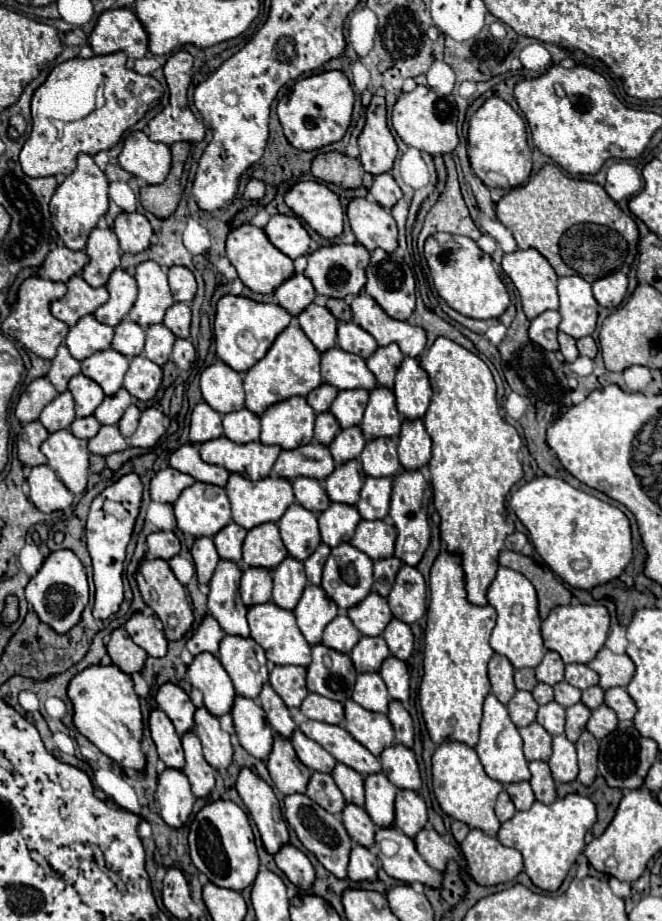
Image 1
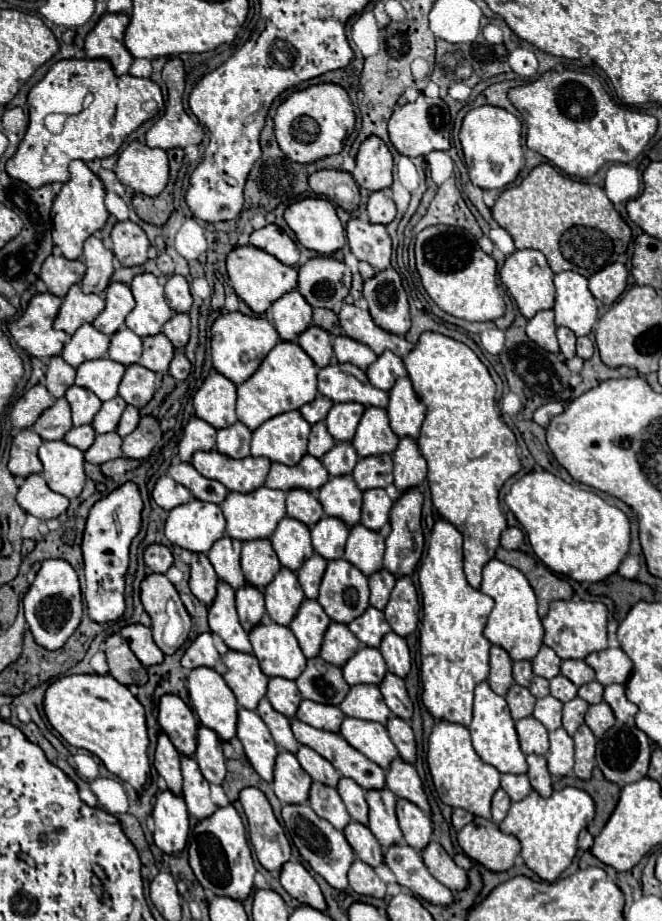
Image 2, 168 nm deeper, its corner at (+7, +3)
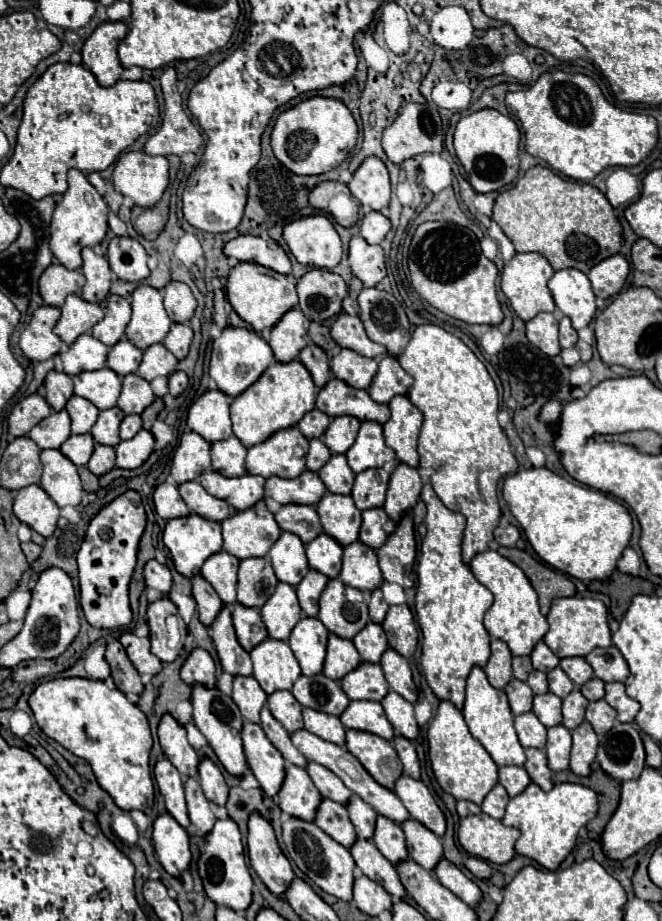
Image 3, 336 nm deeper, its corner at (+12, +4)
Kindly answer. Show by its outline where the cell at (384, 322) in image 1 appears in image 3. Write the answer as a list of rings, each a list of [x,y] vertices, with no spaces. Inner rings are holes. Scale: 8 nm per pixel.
[[[342,313],[342,315],[334,321],[330,333],[332,333],[332,339],[334,339],[340,347],[352,349],[352,351],[356,351],[356,353],[360,353],[360,355],[364,355],[364,357],[376,357],[376,355],[384,355],[384,353],[386,353],[384,347],[380,347],[378,343],[374,343],[374,341],[368,339],[362,321],[360,321],[356,315],[346,315],[346,313]]]

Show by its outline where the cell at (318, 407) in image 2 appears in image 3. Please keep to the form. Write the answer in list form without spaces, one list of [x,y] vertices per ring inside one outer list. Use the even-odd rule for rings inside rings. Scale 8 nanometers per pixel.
[[[312,409],[308,415],[302,417],[302,421],[298,423],[298,429],[302,431],[302,435],[306,439],[320,439],[324,435],[324,431],[328,429],[328,425],[330,425],[328,415]]]

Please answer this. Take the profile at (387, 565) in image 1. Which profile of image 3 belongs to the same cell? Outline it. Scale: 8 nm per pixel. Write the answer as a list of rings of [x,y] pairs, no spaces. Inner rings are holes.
[[[372,591],[370,599],[368,599],[368,609],[370,609],[370,621],[372,623],[382,623],[388,611],[388,603],[382,597],[382,591]]]

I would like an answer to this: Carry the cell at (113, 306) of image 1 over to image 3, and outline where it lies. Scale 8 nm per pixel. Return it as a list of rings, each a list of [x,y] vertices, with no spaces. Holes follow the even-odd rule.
[[[110,295],[106,303],[106,315],[100,323],[96,323],[96,327],[92,327],[92,335],[108,347],[116,345],[124,337],[124,329],[130,323],[130,315],[130,299]]]

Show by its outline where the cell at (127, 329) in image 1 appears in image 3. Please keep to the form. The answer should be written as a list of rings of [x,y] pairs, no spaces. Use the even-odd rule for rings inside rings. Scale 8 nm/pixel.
[[[122,339],[114,347],[110,347],[106,367],[112,369],[116,375],[126,377],[130,373],[136,373],[140,361],[142,361],[142,351],[132,343],[128,343],[128,339]]]

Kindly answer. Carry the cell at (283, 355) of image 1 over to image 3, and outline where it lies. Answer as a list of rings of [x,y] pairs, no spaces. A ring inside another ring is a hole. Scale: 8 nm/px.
[[[300,361],[274,363],[262,373],[262,377],[252,387],[248,387],[242,395],[238,395],[232,401],[230,417],[234,435],[242,441],[246,449],[264,443],[276,431],[294,427],[308,411],[314,409],[314,401],[316,401],[316,385],[308,369]]]

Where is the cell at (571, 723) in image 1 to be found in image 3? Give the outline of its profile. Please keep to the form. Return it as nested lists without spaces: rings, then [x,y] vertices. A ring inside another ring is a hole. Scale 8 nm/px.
[[[574,689],[574,691],[564,699],[564,705],[562,705],[564,721],[562,721],[562,725],[568,727],[568,729],[578,727],[578,725],[584,721],[584,711],[586,711],[586,707],[588,707],[588,699],[586,699],[578,689]]]

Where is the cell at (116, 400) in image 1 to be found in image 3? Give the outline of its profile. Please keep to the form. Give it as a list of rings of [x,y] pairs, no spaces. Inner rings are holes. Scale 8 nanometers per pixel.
[[[112,407],[108,411],[100,411],[100,417],[96,421],[96,425],[92,427],[92,437],[96,443],[100,445],[110,445],[110,447],[116,447],[120,443],[120,437],[118,437],[118,427],[124,419],[124,413],[118,409],[118,407]]]

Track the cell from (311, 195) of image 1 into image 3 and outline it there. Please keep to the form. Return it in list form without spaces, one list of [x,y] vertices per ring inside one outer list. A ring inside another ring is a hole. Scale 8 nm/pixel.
[[[326,215],[298,219],[284,227],[284,241],[300,265],[334,269],[342,257],[342,241]]]

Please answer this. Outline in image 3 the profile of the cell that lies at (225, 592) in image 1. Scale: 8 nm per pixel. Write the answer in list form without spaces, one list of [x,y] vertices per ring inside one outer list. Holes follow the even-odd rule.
[[[224,607],[220,615],[216,617],[216,623],[212,623],[212,641],[216,645],[220,665],[230,675],[252,675],[252,661],[250,655],[240,647],[234,627],[232,627],[232,615]]]

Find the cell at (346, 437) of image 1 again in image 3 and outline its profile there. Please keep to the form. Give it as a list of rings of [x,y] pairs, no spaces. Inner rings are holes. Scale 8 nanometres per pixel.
[[[332,455],[330,461],[320,469],[320,479],[330,493],[350,495],[354,485],[354,471],[348,467],[344,455]]]

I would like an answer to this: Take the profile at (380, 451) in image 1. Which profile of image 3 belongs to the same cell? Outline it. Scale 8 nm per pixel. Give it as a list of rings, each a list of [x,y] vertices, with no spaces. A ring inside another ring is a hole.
[[[368,469],[356,475],[352,487],[352,499],[360,511],[384,507],[384,495],[390,475],[384,469]]]

